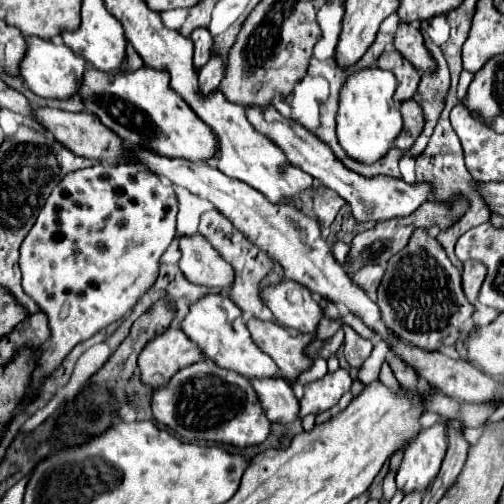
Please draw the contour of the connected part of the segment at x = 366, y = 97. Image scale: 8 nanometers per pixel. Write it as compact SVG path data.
M367 68L349 76L341 90L339 114L337 114L337 136L345 154L361 164L373 164L389 152L395 138L403 130L403 118L393 102L397 78L391 72L379 68Z

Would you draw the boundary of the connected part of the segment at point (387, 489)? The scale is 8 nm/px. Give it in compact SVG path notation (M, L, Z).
M389 470L387 476L385 476L385 484L383 484L383 498L391 500L393 494L395 494L395 490L397 490L397 486L395 486L395 472Z

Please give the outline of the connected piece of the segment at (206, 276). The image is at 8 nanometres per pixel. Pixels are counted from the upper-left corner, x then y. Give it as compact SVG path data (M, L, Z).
M185 236L179 242L181 246L181 262L185 278L193 284L207 288L231 288L235 272L233 268L219 256L217 250L201 236Z

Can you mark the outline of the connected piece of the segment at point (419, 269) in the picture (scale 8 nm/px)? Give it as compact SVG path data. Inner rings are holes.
M417 230L399 254L387 262L387 272L379 286L379 300L383 324L397 338L415 344L423 350L439 350L455 344L461 330L471 332L475 328L475 306L465 298L461 288L461 272L447 258L443 246L425 230ZM445 332L447 338L445 338Z

